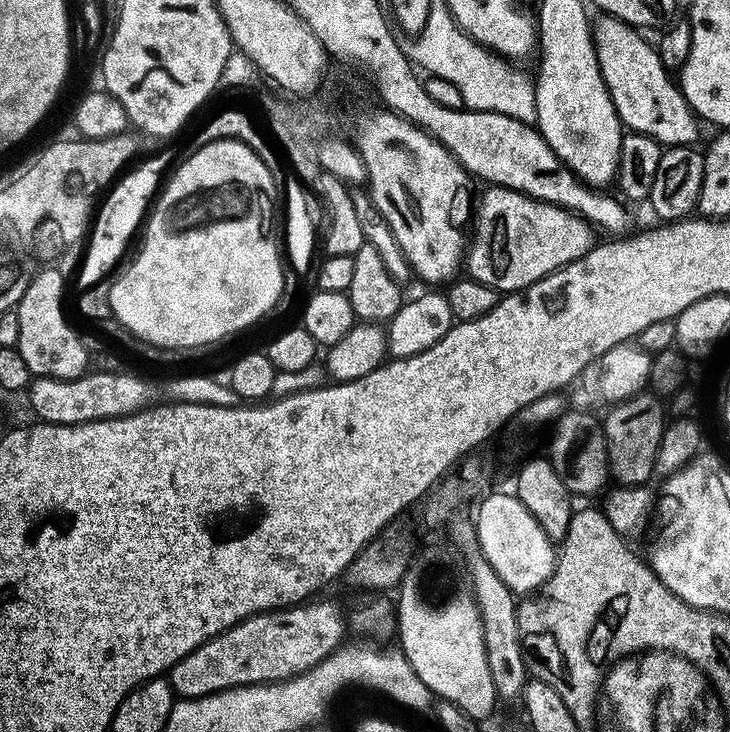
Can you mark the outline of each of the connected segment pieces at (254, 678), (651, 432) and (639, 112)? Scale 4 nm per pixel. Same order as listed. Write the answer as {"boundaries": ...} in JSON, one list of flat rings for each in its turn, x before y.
{"boundaries":[[[320,599,256,613,212,637,169,669,173,693,181,699,192,699,228,688,279,683,309,671,346,638,341,608,332,600]],[[645,390,629,400,622,400,611,405,612,408,602,416,605,446,608,453,610,472,624,486,644,486,654,476,656,451,666,427,664,408,660,405,661,397]],[[613,16,597,17,592,25,592,40,596,43,600,73,621,125,627,131,654,138,661,146,695,145,701,127,698,117,680,93,673,73,665,68,659,51,653,45,651,48,631,24]]]}

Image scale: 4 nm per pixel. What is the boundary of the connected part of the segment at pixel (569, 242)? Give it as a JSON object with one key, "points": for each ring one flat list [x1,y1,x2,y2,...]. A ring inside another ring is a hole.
{"points":[[488,186,483,190,474,204,470,243,466,248,466,272,468,268,467,275,471,279,501,294,523,292,543,276,582,258,597,243,593,226,575,212,509,188]]}

